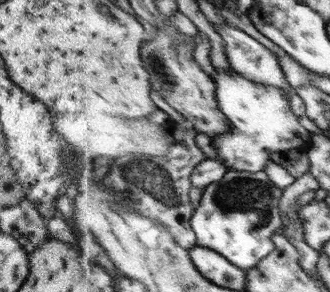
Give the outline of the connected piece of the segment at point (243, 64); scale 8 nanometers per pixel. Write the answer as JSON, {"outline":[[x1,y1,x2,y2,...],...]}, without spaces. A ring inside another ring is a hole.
{"outline":[[228,23,216,25,215,28,227,44,226,50,232,69,254,82,274,85,286,92,294,92,290,82,286,80,277,53,272,52,244,30,230,26]]}

